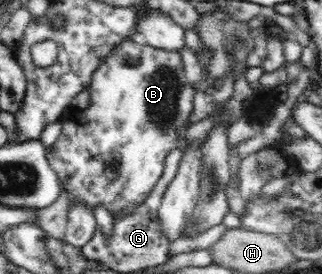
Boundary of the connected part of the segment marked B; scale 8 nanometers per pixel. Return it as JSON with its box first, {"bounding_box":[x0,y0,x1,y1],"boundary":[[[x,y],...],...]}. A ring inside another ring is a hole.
{"bounding_box":[46,38,197,219],"boundary":[[[127,38],[119,45],[115,46],[108,56],[103,58],[103,63],[99,65],[98,69],[93,72],[93,79],[90,81],[89,87],[89,104],[88,106],[78,111],[75,124],[75,147],[63,147],[61,145],[61,151],[55,149],[56,143],[53,143],[52,147],[47,147],[46,156],[49,160],[49,165],[59,178],[59,186],[61,186],[61,192],[67,192],[67,204],[69,209],[79,204],[79,206],[85,206],[87,210],[95,211],[97,206],[105,208],[113,219],[120,218],[121,216],[130,216],[136,212],[136,209],[146,200],[146,197],[153,191],[155,184],[160,180],[166,168],[166,159],[174,149],[178,148],[179,141],[183,141],[183,137],[180,136],[179,131],[181,129],[187,131],[190,125],[189,118],[193,112],[193,97],[197,89],[193,88],[189,84],[189,80],[185,76],[185,67],[181,59],[180,52],[165,51],[163,49],[157,49],[149,44],[145,44],[140,39]]]}

